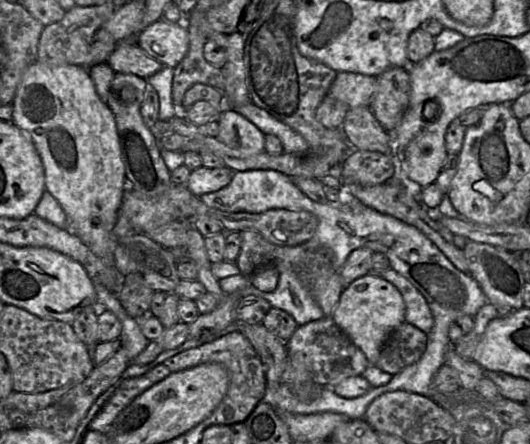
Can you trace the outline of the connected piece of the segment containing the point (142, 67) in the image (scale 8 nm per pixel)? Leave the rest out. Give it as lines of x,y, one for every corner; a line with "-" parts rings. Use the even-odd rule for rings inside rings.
118,42
106,63
115,73
131,73
145,79
163,68
135,42

